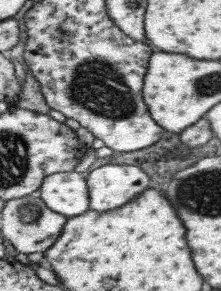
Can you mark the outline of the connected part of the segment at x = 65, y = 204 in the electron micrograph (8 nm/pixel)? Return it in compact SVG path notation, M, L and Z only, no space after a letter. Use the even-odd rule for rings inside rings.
M55 173L46 178L38 195L50 209L73 218L90 210L89 182L82 173Z

